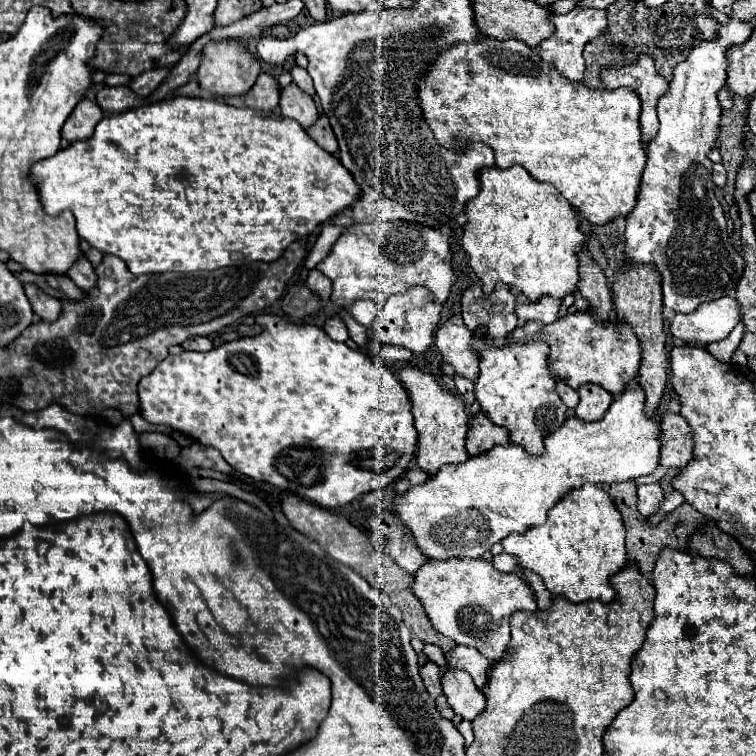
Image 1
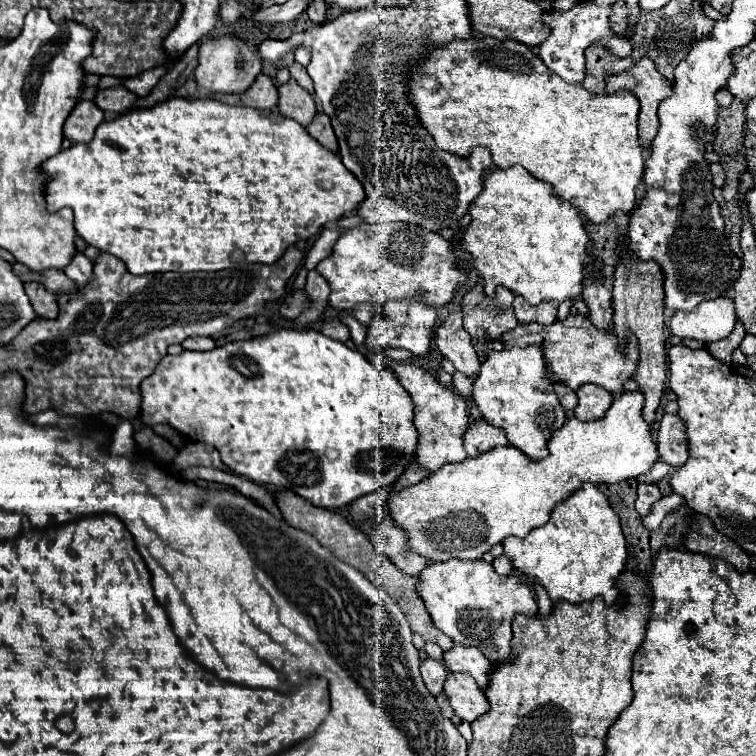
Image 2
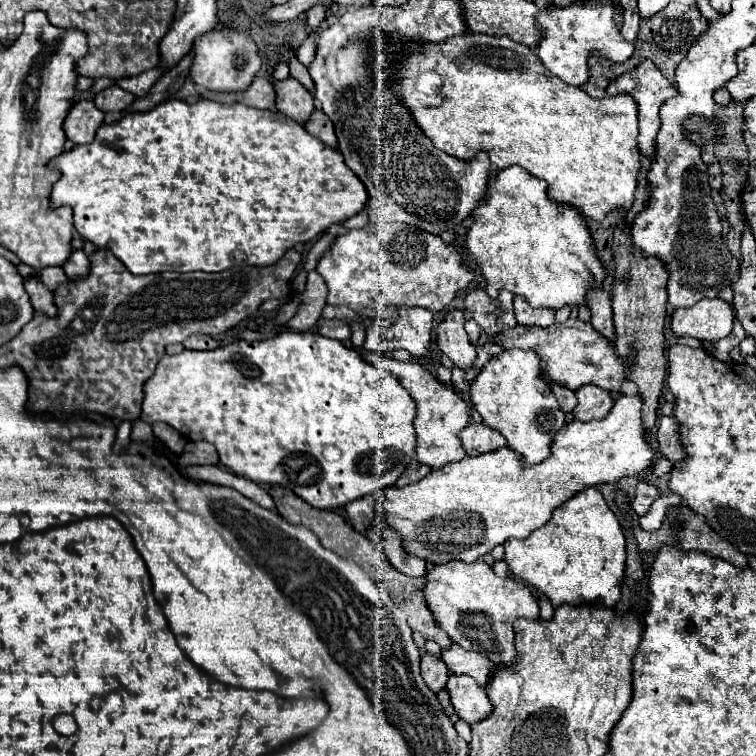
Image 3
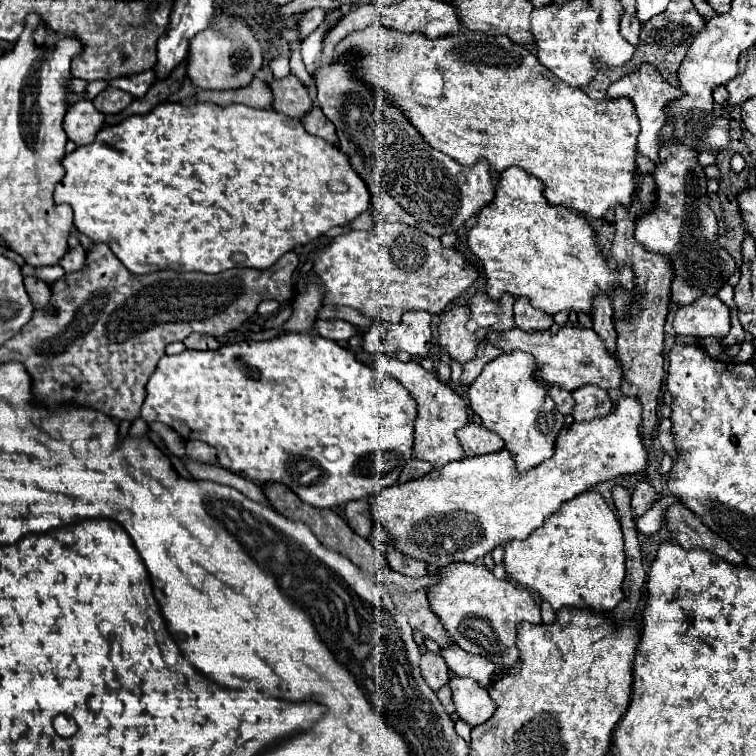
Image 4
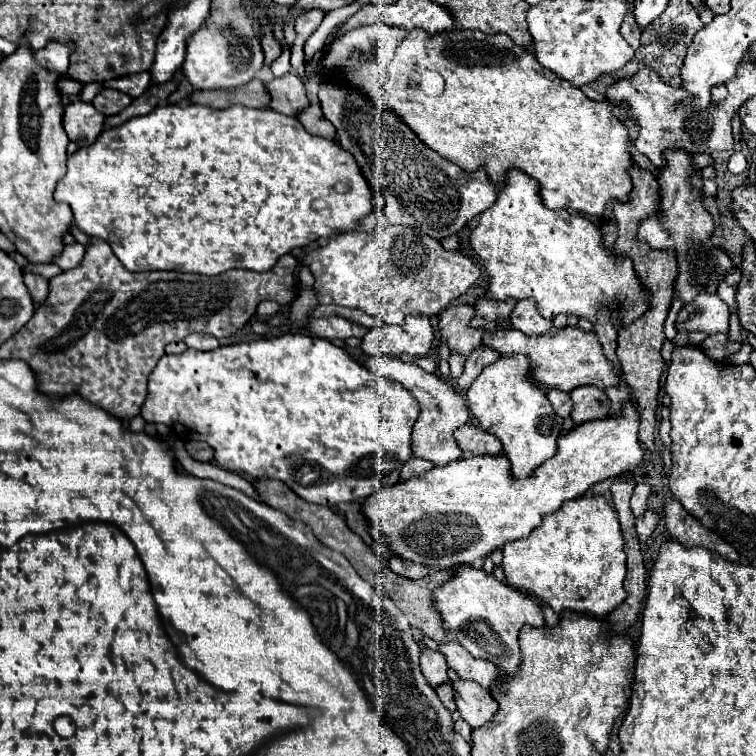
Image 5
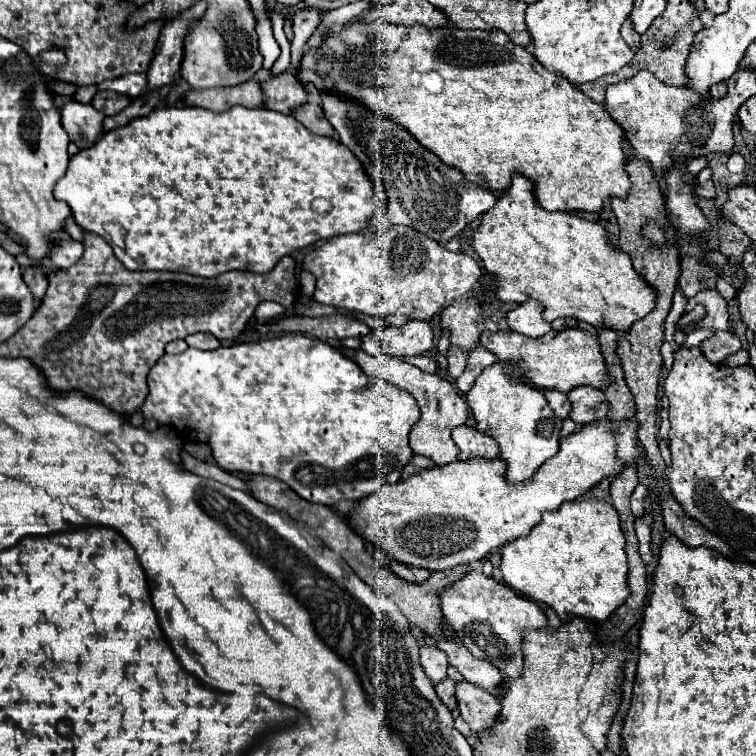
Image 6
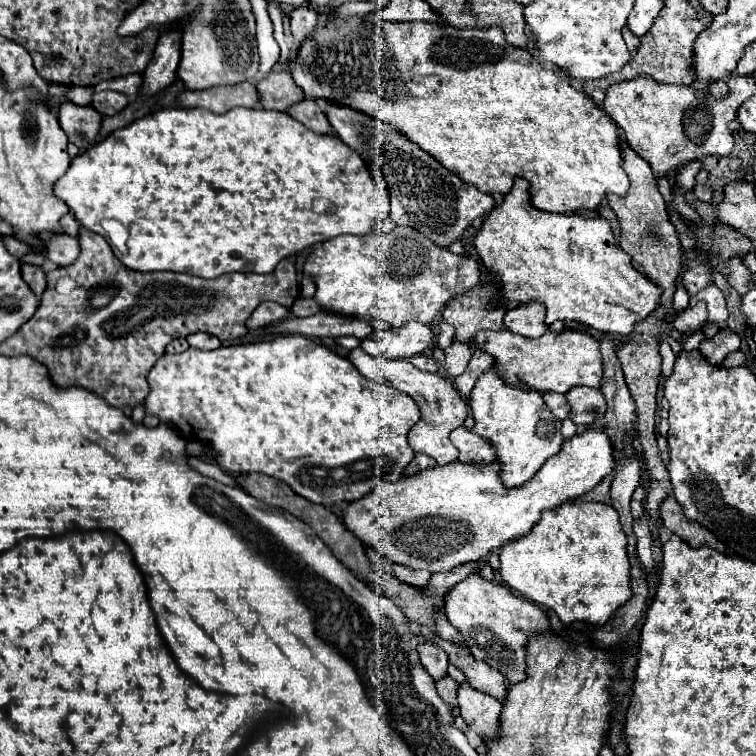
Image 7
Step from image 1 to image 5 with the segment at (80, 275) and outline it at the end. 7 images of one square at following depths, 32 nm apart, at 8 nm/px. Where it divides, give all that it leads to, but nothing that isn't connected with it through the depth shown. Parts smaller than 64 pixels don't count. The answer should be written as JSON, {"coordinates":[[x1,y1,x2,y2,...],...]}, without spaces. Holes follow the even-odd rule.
{"coordinates":[[64,244,62,252,56,256,54,264,60,266,62,270,70,270,70,268,76,268,80,264,84,256,84,246,82,244]]}

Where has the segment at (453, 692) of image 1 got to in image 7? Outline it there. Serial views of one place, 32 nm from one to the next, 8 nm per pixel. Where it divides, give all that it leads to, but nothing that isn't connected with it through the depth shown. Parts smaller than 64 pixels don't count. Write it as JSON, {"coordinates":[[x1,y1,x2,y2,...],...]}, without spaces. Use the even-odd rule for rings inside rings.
{"coordinates":[[464,682,458,692,458,706,460,706,460,716,478,736,490,740,500,738,502,704,496,698]]}

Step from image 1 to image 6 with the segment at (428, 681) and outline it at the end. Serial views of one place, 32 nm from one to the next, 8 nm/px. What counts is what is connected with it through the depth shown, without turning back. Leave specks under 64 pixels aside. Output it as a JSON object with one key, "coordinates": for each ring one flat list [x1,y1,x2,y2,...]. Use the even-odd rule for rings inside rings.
{"coordinates":[[426,644,420,646,420,664,428,674,428,678,432,680,432,684,438,684,440,680,446,678,448,660,446,660,446,654,436,646,426,646]]}

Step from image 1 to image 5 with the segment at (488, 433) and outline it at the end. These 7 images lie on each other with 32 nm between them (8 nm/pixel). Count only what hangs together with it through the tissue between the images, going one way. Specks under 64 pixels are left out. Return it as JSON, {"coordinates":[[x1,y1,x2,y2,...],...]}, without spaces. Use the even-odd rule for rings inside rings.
{"coordinates":[[464,424,456,428,454,440,460,444,462,458,468,456,496,456,500,454,500,442,488,436,488,432,480,432,480,428,472,424]]}

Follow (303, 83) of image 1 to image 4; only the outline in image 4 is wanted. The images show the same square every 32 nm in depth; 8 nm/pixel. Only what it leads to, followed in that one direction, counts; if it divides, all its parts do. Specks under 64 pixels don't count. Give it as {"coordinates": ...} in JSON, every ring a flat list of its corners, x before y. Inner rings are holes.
{"coordinates":[[296,48,296,50,292,50,292,56,290,56,290,68,292,68,292,74,294,76,298,76,304,84,308,84,310,82,310,74,306,72,306,68,304,68,304,62,302,62,302,54,300,54,300,50]]}

